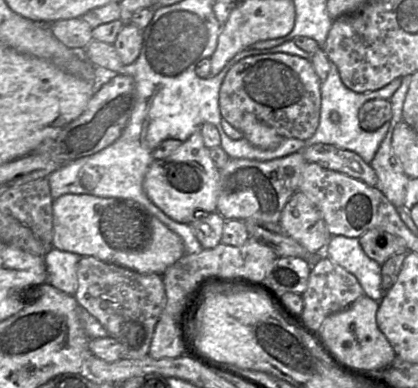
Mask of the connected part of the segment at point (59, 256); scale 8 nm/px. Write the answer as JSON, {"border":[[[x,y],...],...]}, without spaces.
{"border":[[[53,247],[44,256],[47,267],[46,283],[68,295],[74,295],[78,287],[77,263],[82,257],[84,256]]]}

